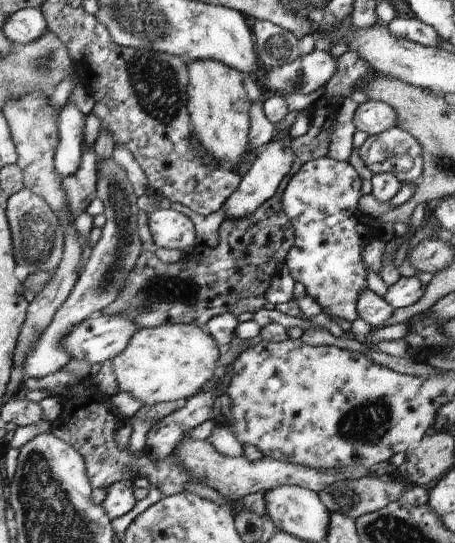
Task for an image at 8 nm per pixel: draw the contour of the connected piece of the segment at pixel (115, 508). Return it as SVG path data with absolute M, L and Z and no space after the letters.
M133 479L116 481L111 486L106 487L106 494L103 501L99 504L104 507L109 517L121 517L129 513L137 503Z

